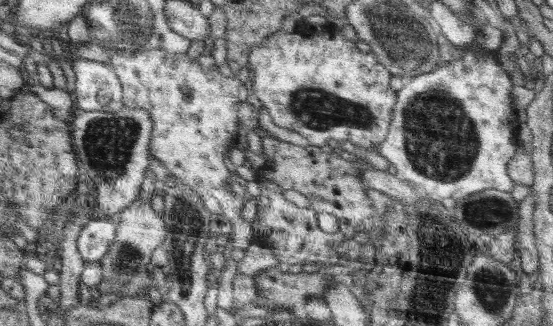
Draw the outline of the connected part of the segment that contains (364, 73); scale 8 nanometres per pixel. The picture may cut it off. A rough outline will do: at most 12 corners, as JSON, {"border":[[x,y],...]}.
{"border":[[344,35],[249,49],[251,97],[310,145],[373,151],[393,74]]}

